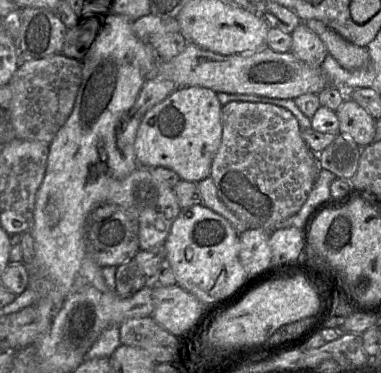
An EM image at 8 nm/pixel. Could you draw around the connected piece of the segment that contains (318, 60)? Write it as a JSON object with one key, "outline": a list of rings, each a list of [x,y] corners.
{"outline":[[[301,22],[291,33],[291,52],[313,67],[321,67],[328,51],[322,40],[308,26]]]}

